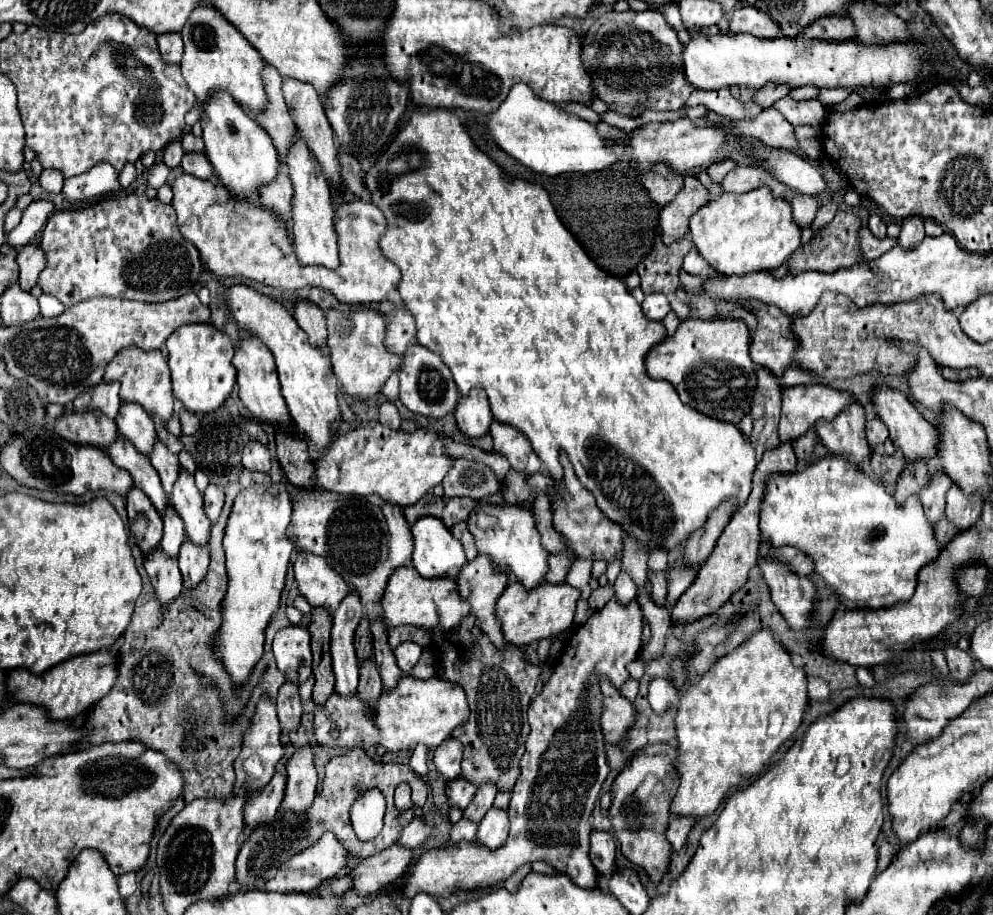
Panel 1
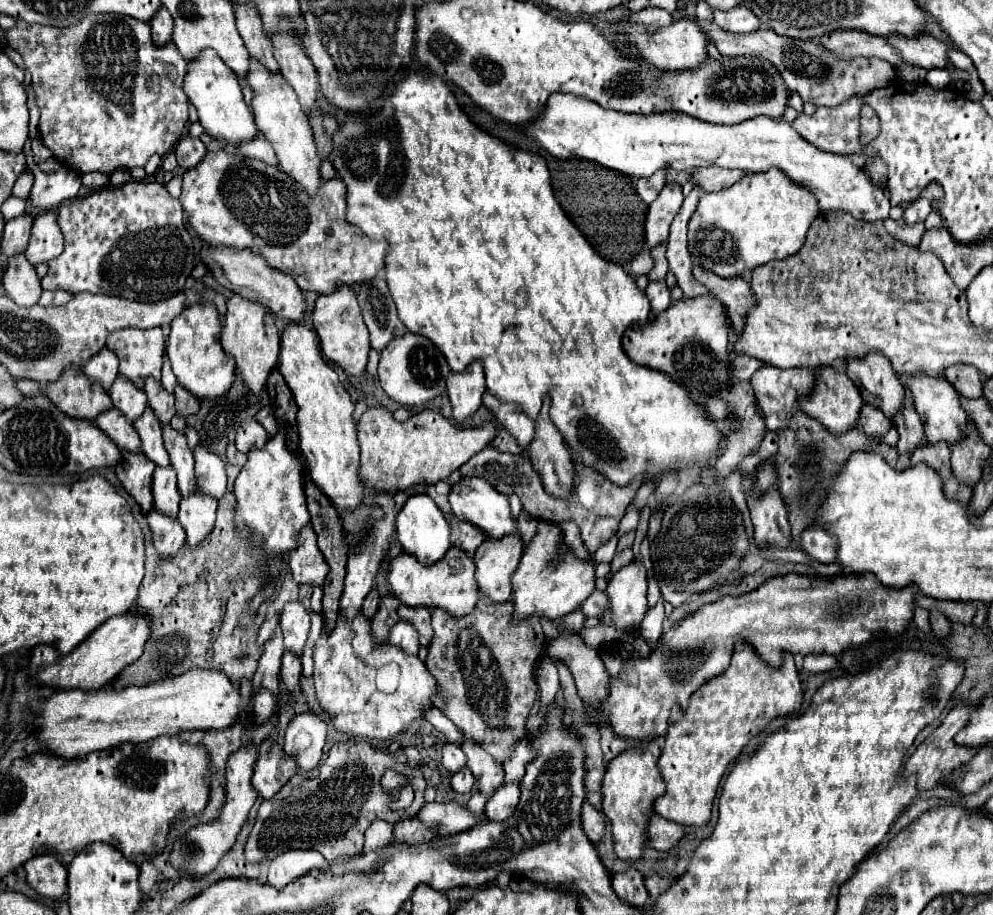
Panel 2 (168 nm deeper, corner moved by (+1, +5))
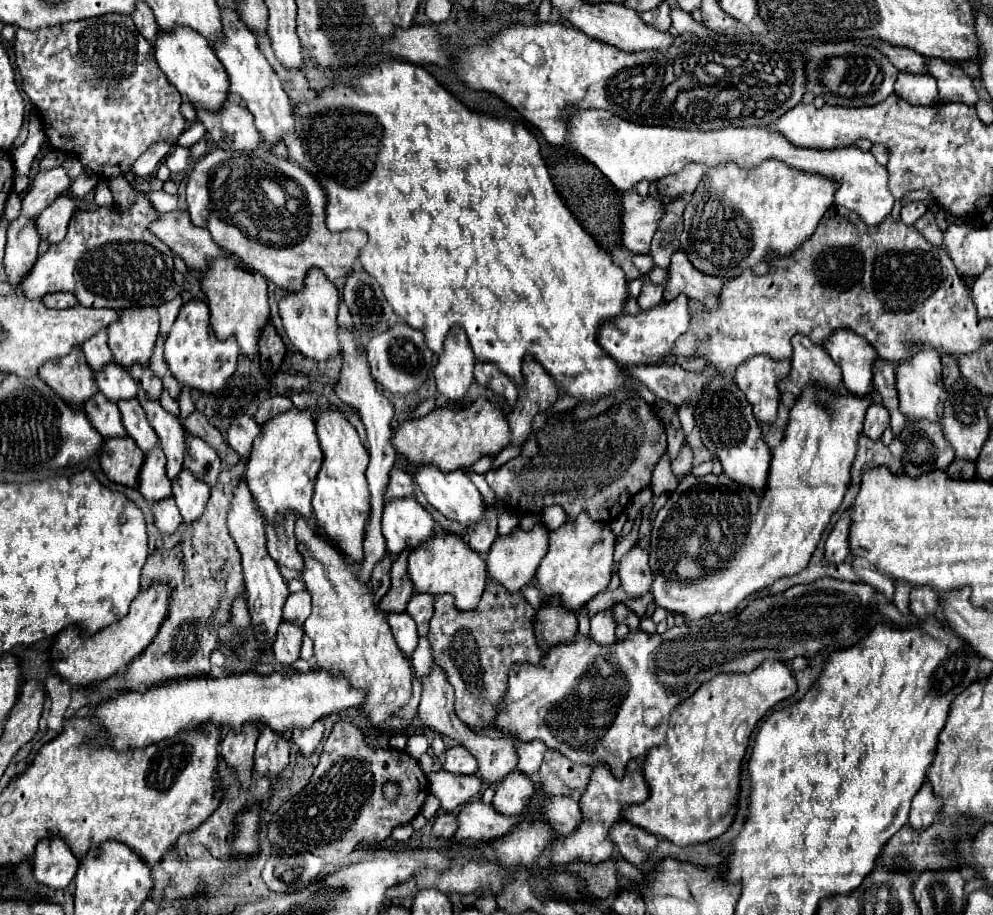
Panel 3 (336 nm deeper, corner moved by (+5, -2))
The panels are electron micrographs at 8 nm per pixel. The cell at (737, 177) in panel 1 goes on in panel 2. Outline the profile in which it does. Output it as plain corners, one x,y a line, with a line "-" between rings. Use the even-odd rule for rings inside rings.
708,167
708,169
696,169
692,173
692,181
700,185
704,191
720,191
736,181
740,181
746,173
740,169
722,169
722,167

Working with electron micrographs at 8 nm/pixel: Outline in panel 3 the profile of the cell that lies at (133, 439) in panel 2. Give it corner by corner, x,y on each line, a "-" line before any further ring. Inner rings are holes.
96,392
96,396
92,396
90,400
86,400
86,404
82,408
84,408
86,416
90,418
92,426
104,438
126,436
126,430
122,426
122,418
120,418
118,406
114,402
110,402
102,392

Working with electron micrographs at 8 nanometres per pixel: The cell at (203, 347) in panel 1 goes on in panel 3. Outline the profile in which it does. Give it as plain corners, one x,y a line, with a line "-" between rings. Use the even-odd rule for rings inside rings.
190,300
180,308
180,314
166,338
164,356
182,386
198,388
202,392
216,392
234,374
240,348
234,338
218,340
210,326
210,310
204,300

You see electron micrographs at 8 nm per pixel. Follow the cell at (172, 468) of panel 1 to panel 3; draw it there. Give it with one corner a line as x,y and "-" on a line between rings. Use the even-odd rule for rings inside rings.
130,398
130,400
120,400
118,402
120,414
122,414
122,422
124,428
128,432
128,436
132,436
136,440
136,444
148,452
150,448
154,448
154,444
158,442
158,436
154,432
154,428
148,424
144,408
140,406
138,398

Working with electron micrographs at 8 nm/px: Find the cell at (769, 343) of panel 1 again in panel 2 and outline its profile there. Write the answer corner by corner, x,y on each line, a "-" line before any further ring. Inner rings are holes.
694,265
694,279
708,287
708,291
726,305
730,323
734,327
734,337
738,339
746,325
746,313
756,307
756,297
752,293
750,283
742,277
718,277
716,273
702,269
700,265

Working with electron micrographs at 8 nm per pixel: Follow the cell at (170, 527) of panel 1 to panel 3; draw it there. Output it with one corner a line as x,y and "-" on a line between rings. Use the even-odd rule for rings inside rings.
156,444
148,454
144,454
138,490
150,504
172,496
170,478
166,476
166,460
164,460
164,452
160,444

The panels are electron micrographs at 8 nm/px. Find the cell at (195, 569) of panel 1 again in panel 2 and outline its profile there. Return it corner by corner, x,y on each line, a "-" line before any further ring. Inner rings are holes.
196,493
196,497
182,497
178,521
186,531
188,549
198,549
212,533
216,521
216,499

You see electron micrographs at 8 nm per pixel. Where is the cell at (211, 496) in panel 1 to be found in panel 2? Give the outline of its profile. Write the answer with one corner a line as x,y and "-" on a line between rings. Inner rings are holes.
202,445
196,447
194,459
196,459
196,479
200,481
200,491
208,493
214,499
222,499
222,495
226,493
224,461
204,451

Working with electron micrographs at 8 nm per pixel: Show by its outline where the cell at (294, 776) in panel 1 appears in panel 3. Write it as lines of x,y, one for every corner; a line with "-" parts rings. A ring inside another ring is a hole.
318,720
310,728
296,728
292,732
292,742
302,750
304,756
312,756
312,752
320,744
322,736
324,736
324,724
322,724
322,720

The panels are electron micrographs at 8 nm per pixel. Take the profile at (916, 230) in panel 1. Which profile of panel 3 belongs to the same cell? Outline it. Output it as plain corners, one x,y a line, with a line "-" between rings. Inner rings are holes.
904,202
902,210
900,210
900,220
904,224
914,224
918,218
922,218
926,214
928,206
924,202

